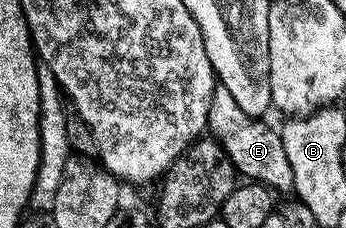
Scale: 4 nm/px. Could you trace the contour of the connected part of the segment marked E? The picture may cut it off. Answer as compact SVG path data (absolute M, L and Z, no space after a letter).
M218 85L212 90L207 134L220 142L222 149L236 166L237 172L245 180L260 183L273 193L291 192L294 188L294 169L290 169L282 137L275 126L267 127L264 122L263 118L247 115L238 105L238 101L230 97L230 89Z

